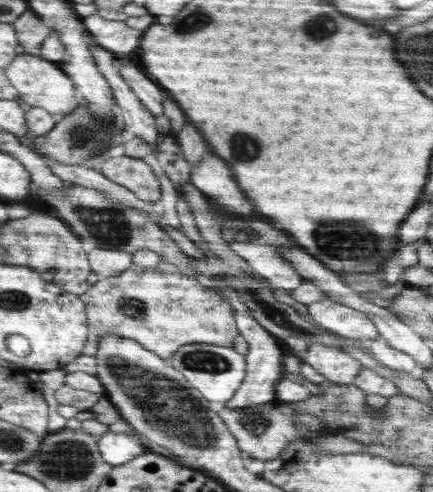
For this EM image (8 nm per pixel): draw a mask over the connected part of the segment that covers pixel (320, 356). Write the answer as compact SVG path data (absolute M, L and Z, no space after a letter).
M311 343L302 354L302 360L327 380L339 384L352 384L354 377L364 368L348 352L319 343Z

